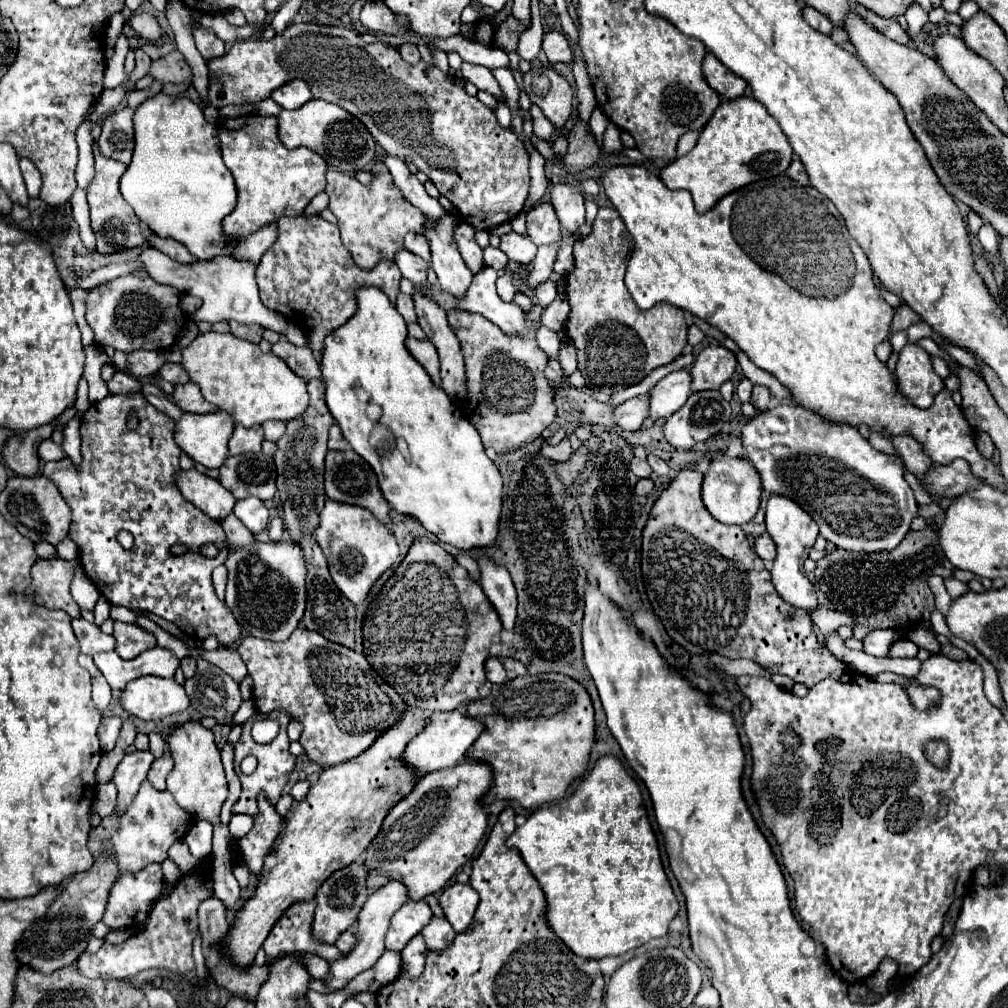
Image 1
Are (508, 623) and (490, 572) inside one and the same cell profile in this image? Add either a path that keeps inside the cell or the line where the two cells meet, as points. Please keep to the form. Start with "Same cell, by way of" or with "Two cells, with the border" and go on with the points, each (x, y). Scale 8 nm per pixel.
Same cell, by way of (496, 595)

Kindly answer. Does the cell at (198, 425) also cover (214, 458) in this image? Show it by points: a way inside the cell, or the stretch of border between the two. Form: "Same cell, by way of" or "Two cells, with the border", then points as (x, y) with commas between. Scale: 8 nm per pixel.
Same cell, by way of (210, 440)

